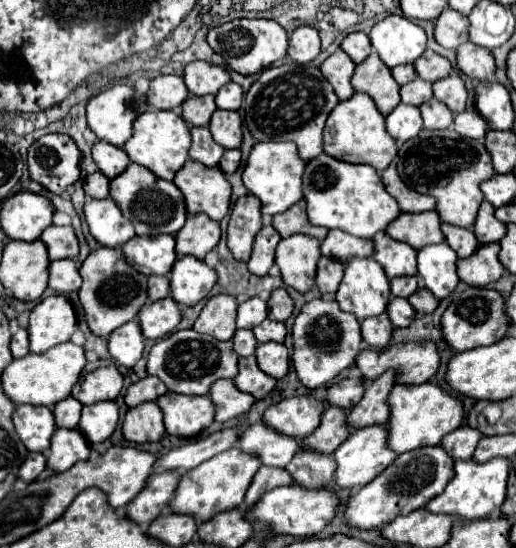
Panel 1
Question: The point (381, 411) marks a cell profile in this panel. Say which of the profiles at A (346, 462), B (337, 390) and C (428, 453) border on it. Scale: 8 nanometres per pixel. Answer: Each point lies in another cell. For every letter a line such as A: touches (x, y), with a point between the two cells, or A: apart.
A: touches (370, 424)
B: touches (360, 398)
C: apart

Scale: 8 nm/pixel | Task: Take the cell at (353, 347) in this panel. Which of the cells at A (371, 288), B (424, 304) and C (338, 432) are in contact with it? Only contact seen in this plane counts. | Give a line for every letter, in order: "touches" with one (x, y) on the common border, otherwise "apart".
A: touches (346, 310)
B: apart
C: apart

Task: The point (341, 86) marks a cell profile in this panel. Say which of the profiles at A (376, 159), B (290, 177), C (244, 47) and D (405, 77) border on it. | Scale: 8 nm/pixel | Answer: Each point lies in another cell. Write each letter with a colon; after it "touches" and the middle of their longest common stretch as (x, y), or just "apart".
A: touches (348, 98)
B: apart
C: apart
D: apart

